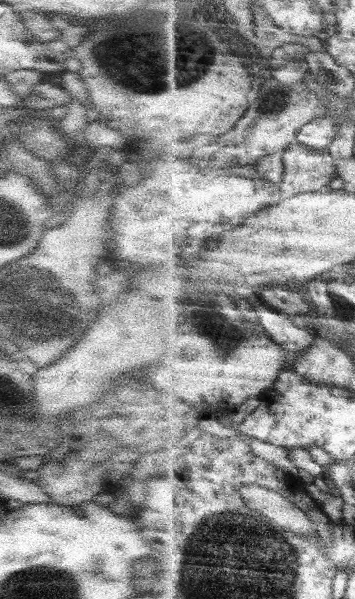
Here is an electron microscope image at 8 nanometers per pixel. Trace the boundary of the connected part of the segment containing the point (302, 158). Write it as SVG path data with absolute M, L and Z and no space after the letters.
M298 142L292 143L283 154L284 176L279 188L281 198L300 193L324 192L336 177L337 160L326 151L317 151Z

